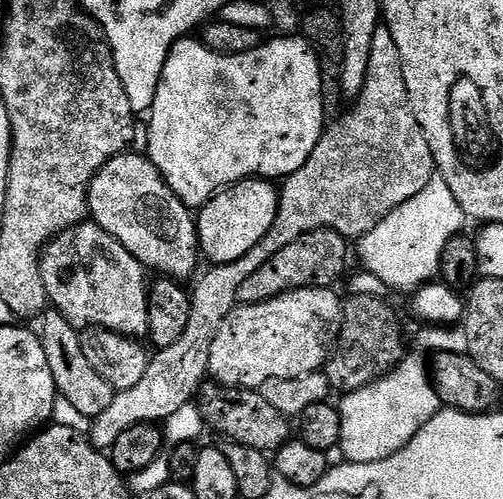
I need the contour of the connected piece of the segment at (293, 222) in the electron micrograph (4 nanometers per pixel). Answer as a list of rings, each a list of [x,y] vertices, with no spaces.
[[[381,24],[374,32],[374,44],[370,52],[370,68],[366,68],[366,80],[359,96],[349,114],[344,114],[336,123],[329,125],[324,135],[318,140],[314,152],[310,152],[310,160],[298,168],[289,178],[283,179],[279,187],[279,208],[266,236],[250,248],[236,261],[225,266],[213,265],[204,275],[195,279],[196,287],[191,287],[192,307],[190,308],[190,324],[186,324],[186,332],[170,348],[156,350],[151,355],[146,376],[134,384],[134,388],[119,391],[116,398],[102,412],[102,416],[92,419],[90,441],[101,452],[111,451],[114,440],[126,432],[126,428],[134,428],[143,422],[163,423],[178,408],[189,405],[197,397],[202,383],[209,377],[208,361],[210,360],[210,344],[214,344],[214,336],[218,336],[218,328],[228,321],[230,312],[238,305],[238,288],[242,280],[254,272],[254,268],[262,268],[267,260],[282,252],[295,240],[318,230],[334,230],[349,240],[358,240],[381,223],[381,220],[396,210],[406,200],[418,196],[430,180],[437,177],[434,156],[430,152],[430,144],[426,144],[426,136],[422,136],[422,128],[418,128],[418,120],[414,120],[414,112],[410,108],[410,100],[406,92],[406,80],[402,76],[402,60],[398,56],[398,48],[394,44],[394,36],[390,36],[387,26]]]

